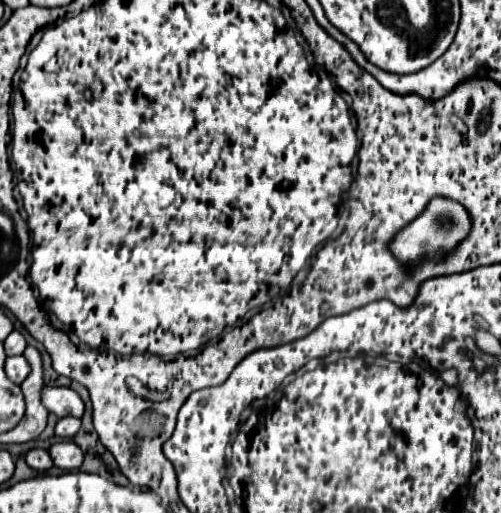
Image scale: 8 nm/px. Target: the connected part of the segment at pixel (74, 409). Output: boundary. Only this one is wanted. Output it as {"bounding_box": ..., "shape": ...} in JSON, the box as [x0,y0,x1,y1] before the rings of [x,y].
{"bounding_box":[41,386,83,418],"shape":[[[43,386],[41,400],[43,400],[43,406],[57,418],[63,418],[63,416],[81,418],[81,414],[83,414],[83,402],[81,402],[79,394],[73,392],[71,388]]]}

